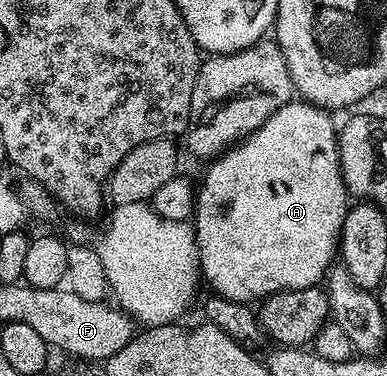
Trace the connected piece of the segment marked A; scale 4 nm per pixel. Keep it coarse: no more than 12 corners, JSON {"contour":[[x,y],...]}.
{"contour":[[293,99],[203,173],[218,296],[318,286],[349,208],[332,114]]}

